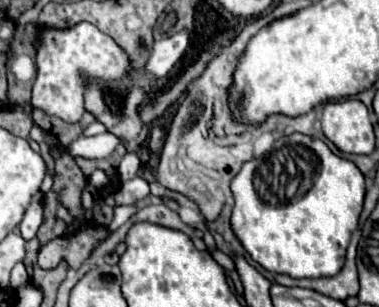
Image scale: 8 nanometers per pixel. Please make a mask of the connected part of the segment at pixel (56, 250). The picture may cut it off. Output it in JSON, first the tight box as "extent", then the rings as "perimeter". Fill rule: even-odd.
{"extent":[39,224,109,268],"perimeter":[[[89,224],[85,230],[79,230],[75,236],[71,238],[55,238],[51,242],[47,242],[41,250],[39,250],[39,266],[41,268],[55,268],[61,260],[67,260],[67,264],[71,268],[79,268],[87,256],[91,256],[91,252],[99,246],[99,242],[109,238],[109,230],[101,224]]]}

